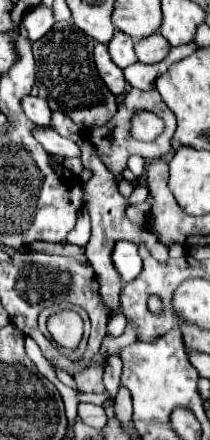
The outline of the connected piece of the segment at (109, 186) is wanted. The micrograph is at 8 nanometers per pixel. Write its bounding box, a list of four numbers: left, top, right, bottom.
[77,138,169,316]

